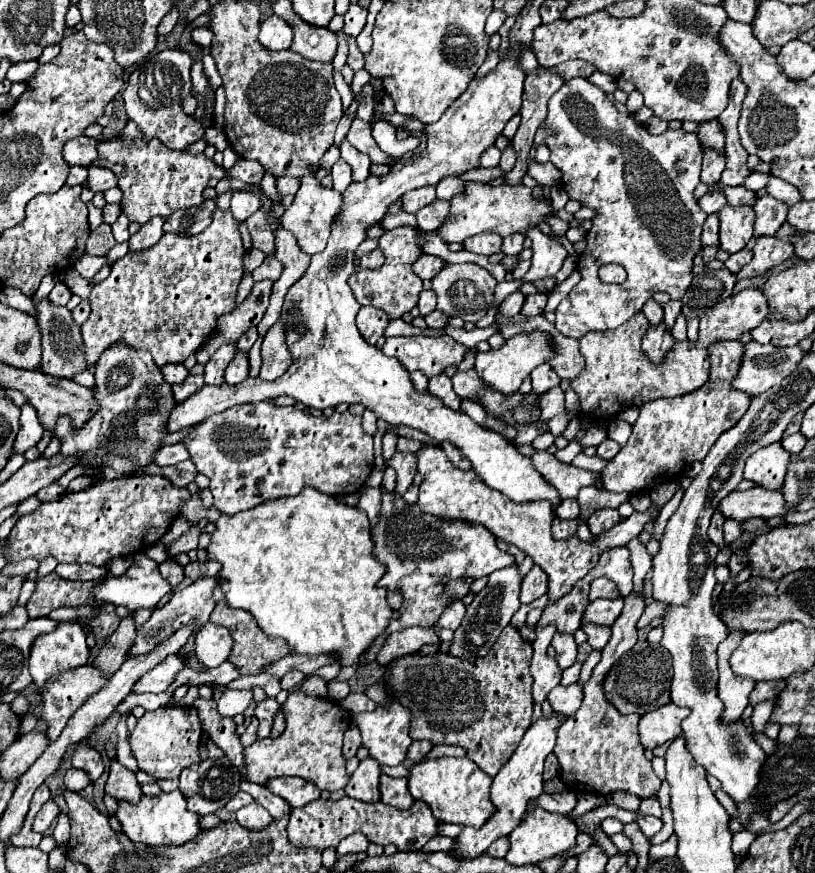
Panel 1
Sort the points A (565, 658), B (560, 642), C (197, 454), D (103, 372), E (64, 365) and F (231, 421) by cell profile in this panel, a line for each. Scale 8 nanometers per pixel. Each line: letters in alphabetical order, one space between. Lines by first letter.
A B
C F
D
E

